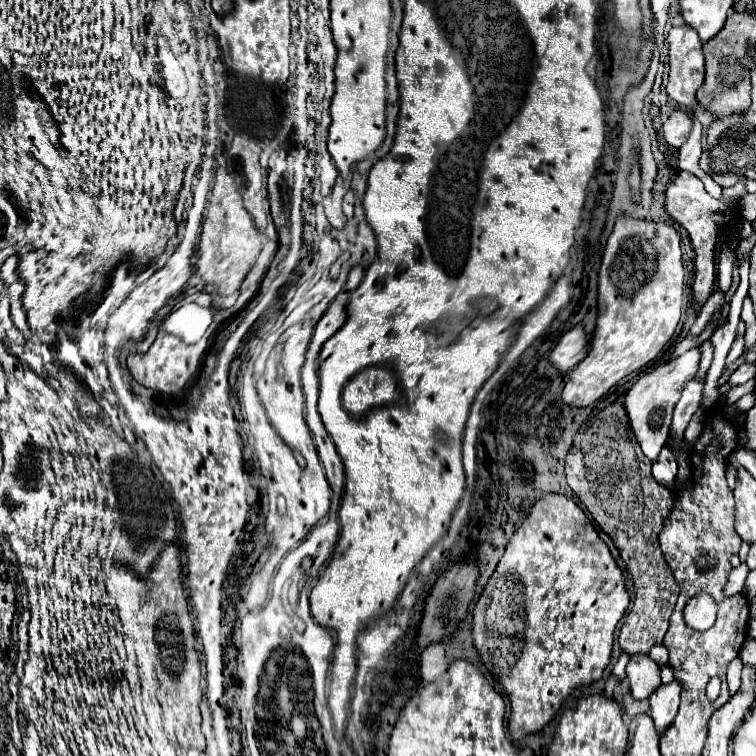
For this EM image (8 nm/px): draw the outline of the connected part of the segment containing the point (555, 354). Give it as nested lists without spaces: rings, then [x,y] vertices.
[[[578,325],[560,337],[558,345],[550,353],[550,363],[560,373],[566,375],[586,357],[586,353],[588,353],[588,337],[584,329]]]

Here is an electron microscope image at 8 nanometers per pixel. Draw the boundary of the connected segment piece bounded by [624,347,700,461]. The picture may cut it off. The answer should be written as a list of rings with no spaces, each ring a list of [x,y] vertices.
[[[690,349],[684,355],[652,369],[650,373],[642,375],[634,387],[626,393],[626,411],[630,417],[630,425],[632,431],[640,443],[640,447],[644,449],[644,455],[652,461],[656,461],[656,457],[660,455],[662,447],[668,441],[668,433],[670,433],[670,425],[672,425],[672,415],[674,415],[674,407],[678,403],[678,399],[682,397],[682,389],[686,387],[688,381],[692,381],[698,373],[700,367],[700,349]]]

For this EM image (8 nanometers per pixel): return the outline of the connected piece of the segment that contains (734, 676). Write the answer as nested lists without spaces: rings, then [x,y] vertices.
[[[736,657],[730,663],[730,667],[728,667],[728,687],[730,687],[730,693],[734,693],[740,687],[740,675],[742,675],[742,659]]]

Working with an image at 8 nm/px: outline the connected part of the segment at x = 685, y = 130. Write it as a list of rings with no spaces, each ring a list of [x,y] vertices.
[[[676,109],[676,111],[668,117],[668,121],[664,123],[662,129],[664,129],[664,139],[666,139],[666,143],[668,143],[670,147],[674,147],[674,149],[680,149],[680,147],[686,143],[686,139],[690,137],[692,119],[690,119],[688,113]]]

